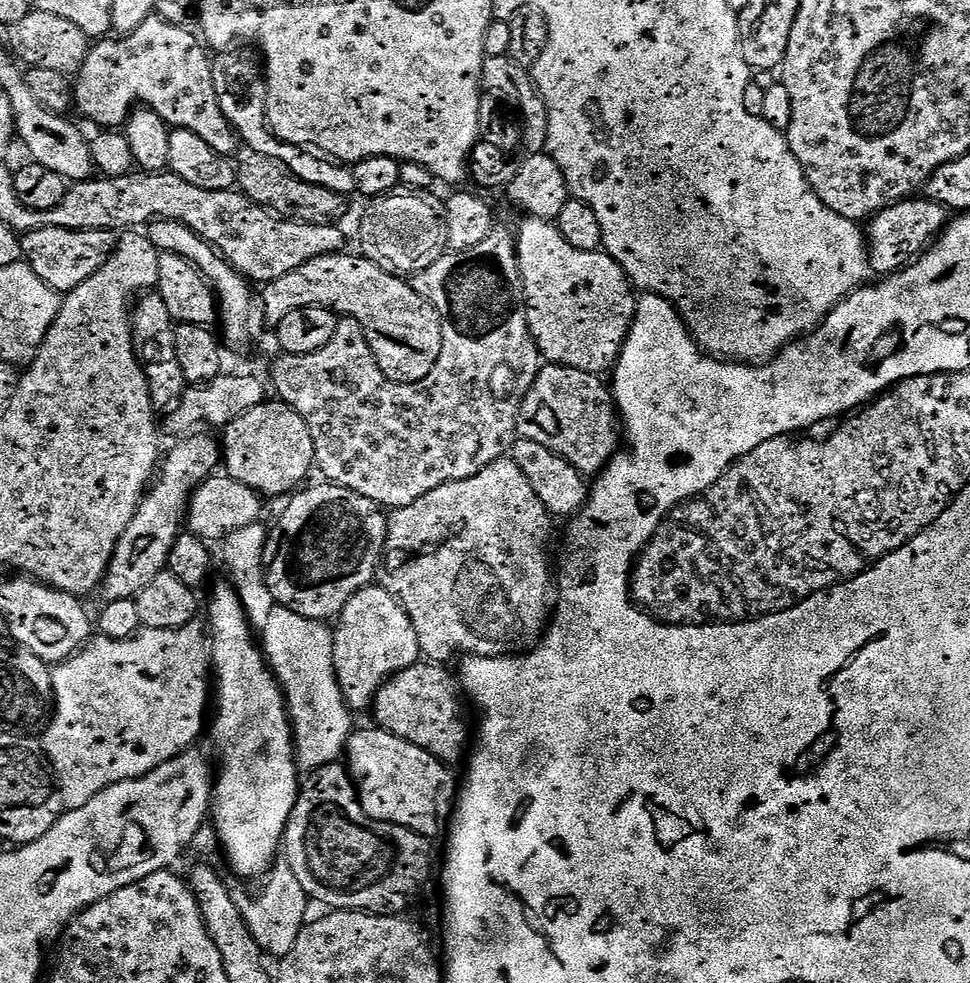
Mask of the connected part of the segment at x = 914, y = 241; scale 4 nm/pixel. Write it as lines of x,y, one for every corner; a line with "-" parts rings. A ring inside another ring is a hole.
909,198
900,200
896,204
891,204
889,208
884,208
871,217
866,224
866,247
868,249
868,258
873,269
880,271
881,277
892,275
901,268
907,268
917,256
921,255
939,237
944,231
950,220
949,209
934,203
927,198

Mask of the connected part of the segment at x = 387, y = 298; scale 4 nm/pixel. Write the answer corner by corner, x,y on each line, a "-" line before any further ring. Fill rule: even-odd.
337,254
314,258
310,262
298,266
298,270
290,270
290,274
282,274
282,278
263,285
263,319
267,323
269,320
269,325
275,326
282,322
282,318
286,318
286,314
290,314
290,310
330,308
341,317
354,318
363,326
366,342
370,346
382,374
386,374
386,378
392,381
393,385
418,383
422,378
426,378
426,374
430,374
430,370
434,370
434,362
438,362
438,354
442,350
442,322
439,312
431,300
422,298
412,289
412,285
407,279
393,274
387,267
381,266
375,259
363,254
348,255

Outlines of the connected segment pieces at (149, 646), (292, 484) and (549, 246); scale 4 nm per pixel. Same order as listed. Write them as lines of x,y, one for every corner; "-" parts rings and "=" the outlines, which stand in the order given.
193,622
182,626
181,628
175,628
174,630
154,630
153,628
141,627
140,631
136,635
130,637
129,640
111,640
109,636
100,636
99,638
93,638
80,649
76,655
71,656
69,660
65,660
63,664
57,664
52,668
52,691
54,693
54,715
51,717
50,723
47,725
48,733
42,736
42,743
44,746
44,751
47,755
49,765
59,783
60,793
64,799
65,809
71,810
73,808
84,808
86,802
90,802
90,798
94,798
102,790
106,790
111,784
117,784
123,780
136,780
139,776
146,776
149,772
154,771
160,764
165,764
168,760
173,760
175,756
180,755
182,752
187,752
193,747
192,744
200,736
200,731
205,731
206,728
206,716
204,720
204,711
209,711
210,708
210,648
206,643
206,628
200,625
200,622
=
265,402
246,410
246,414
234,418
234,422
230,422
222,432
222,464
227,475
250,486
264,498
280,496
283,492
291,493
299,489
305,483
303,480
307,478
308,471
313,471
316,458
312,435
304,419
288,404
275,403
=
524,218
524,221
520,224
520,233
515,233
514,239
516,241
516,257
520,263
520,278
524,281
524,299
528,310
530,334
536,339
536,345
541,357
553,364
565,364
571,368
595,372
597,374
604,374
607,368
608,371
615,369
616,362
620,359
620,352
624,348
624,343
628,341
628,331
632,329
632,320
636,316
636,301
638,299
631,282
628,281
628,276
620,269
618,262
614,262
614,258
603,250
598,252
574,250
574,246
570,246
570,242
566,242
566,238
562,238
562,234
556,229
555,223
547,220

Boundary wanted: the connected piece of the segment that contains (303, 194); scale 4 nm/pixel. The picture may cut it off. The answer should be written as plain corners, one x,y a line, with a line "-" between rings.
248,154
238,164
238,188
244,195
261,204
270,212
286,220
296,220
300,224
330,224
340,222
347,210
345,193
326,190
322,186
314,186
310,182
302,182
282,162
269,156

